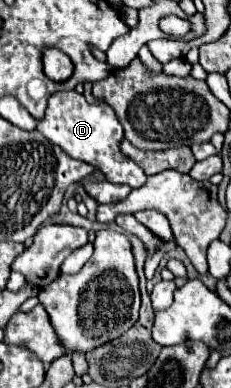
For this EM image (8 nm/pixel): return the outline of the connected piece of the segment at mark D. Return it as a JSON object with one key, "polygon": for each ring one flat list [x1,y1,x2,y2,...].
{"polygon":[[69,90,69,92,57,92,49,98,49,106,45,112,45,118,37,124,37,130,57,144,65,154,71,158,83,160,101,172,105,172,109,182,119,182,119,184,129,184,131,188,141,188,145,184,147,176,145,172,127,156,121,154,119,144,123,140,123,126,117,120,117,114,113,108,105,102,101,104,89,104,83,94]]}

